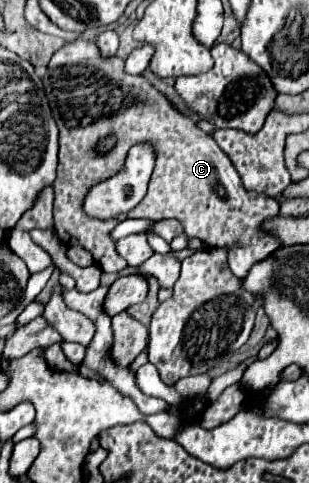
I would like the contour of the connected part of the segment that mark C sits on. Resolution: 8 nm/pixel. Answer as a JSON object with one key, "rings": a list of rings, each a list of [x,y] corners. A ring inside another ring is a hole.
{"rings":[[[83,38],[63,46],[53,54],[47,74],[43,78],[45,84],[45,94],[49,98],[53,118],[59,126],[59,166],[57,166],[57,178],[53,184],[55,190],[55,232],[59,240],[67,246],[83,246],[93,254],[95,264],[103,268],[103,272],[121,272],[127,268],[127,262],[117,254],[115,244],[117,240],[111,238],[111,230],[127,220],[127,218],[151,218],[151,220],[163,220],[163,218],[175,218],[183,224],[185,234],[191,238],[199,238],[207,242],[207,246],[231,246],[229,250],[229,266],[237,278],[245,278],[247,272],[251,270],[253,264],[269,258],[279,246],[281,240],[275,234],[265,232],[261,226],[267,218],[273,218],[279,214],[279,202],[275,210],[275,198],[269,198],[267,194],[257,194],[257,192],[247,192],[243,188],[243,182],[233,166],[233,162],[227,158],[227,154],[217,146],[211,134],[203,132],[197,128],[197,124],[181,114],[159,90],[155,90],[147,78],[131,76],[125,72],[125,60],[119,56],[113,58],[101,58],[95,42],[87,42]],[[109,136],[117,136],[117,146],[105,156],[105,158],[93,158],[93,146]],[[143,140],[151,140],[157,146],[157,166],[155,174],[159,180],[153,180],[149,184],[149,194],[125,215],[120,215],[113,220],[95,220],[83,212],[83,200],[87,192],[103,182],[105,178],[117,174],[121,170],[129,149]]]}

